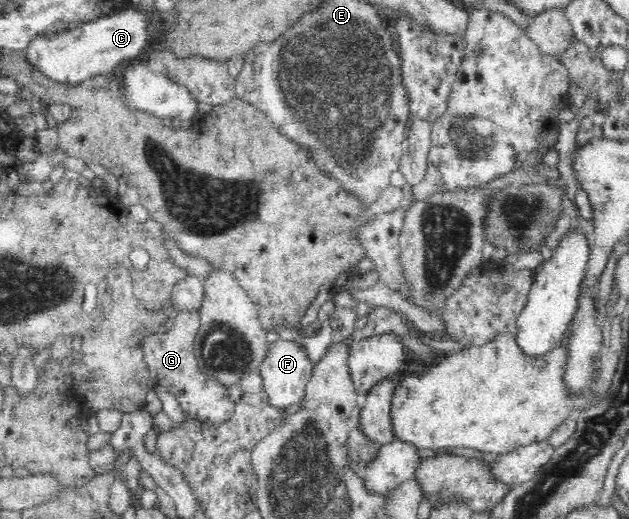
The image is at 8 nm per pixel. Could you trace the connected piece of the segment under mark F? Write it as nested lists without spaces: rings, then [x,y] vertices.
[[[277,338],[269,345],[266,359],[259,370],[263,379],[263,388],[267,391],[271,403],[275,407],[285,409],[294,404],[299,405],[305,398],[307,385],[313,376],[314,362],[301,342]]]

